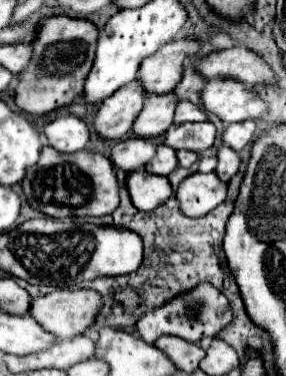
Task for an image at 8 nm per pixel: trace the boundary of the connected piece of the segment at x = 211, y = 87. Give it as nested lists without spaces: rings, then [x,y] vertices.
[[[232,79],[206,81],[200,99],[204,109],[224,123],[256,119],[266,111],[266,103],[258,95]]]

